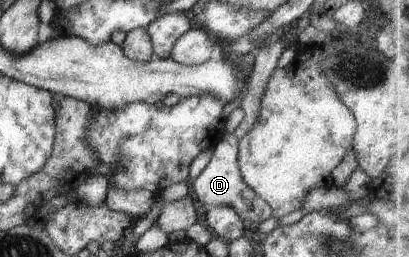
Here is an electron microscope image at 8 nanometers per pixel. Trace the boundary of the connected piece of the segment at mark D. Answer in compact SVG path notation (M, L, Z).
M224 133L212 148L212 157L205 169L194 179L192 191L196 199L209 206L228 206L234 209L244 223L260 223L273 216L272 208L242 179L238 165L239 139Z

